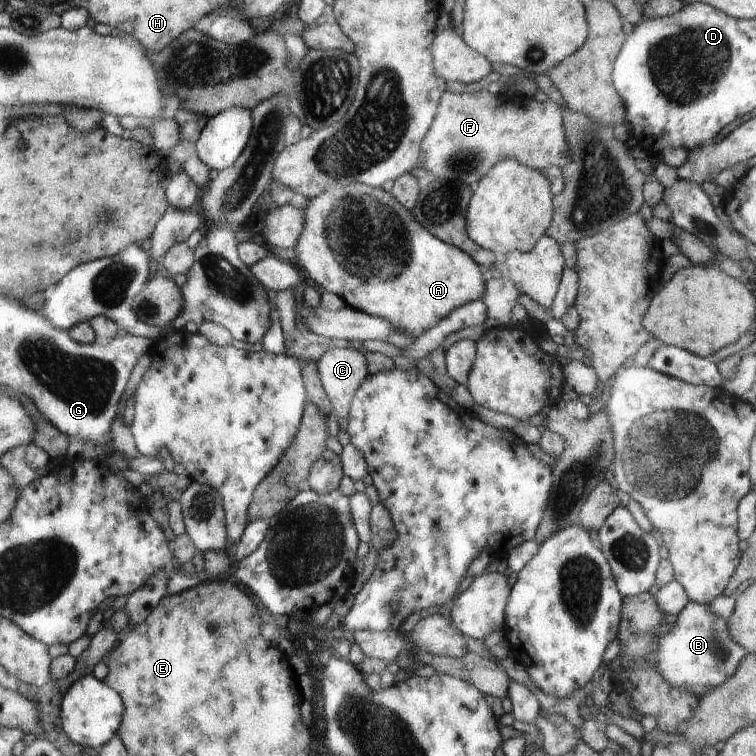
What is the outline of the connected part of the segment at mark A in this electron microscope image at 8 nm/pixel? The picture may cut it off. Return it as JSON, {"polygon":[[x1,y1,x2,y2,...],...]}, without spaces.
{"polygon":[[348,184,348,186,336,188,336,190,328,189,325,193,314,197,305,209,305,230,301,234,300,241,297,242,295,248,296,252,298,252,298,264,304,268,306,274,320,288,324,288,329,293,339,296,346,306,354,307,356,310,370,316,386,319,396,331,402,331,413,339,418,338,428,329,433,329,436,325,440,325,442,321,445,321,446,317,449,317,450,313,453,313,453,310,460,309,467,302,481,299,484,296,484,280,482,280,482,274,480,274,480,268,478,268,479,264,474,262,474,259,470,258,470,255,466,254,462,249,452,246,450,243,442,242,437,236,430,234,426,228,422,228,414,220,414,216,402,204,398,204,392,198,392,194,384,192,382,188,370,188,370,186,364,186,364,184]]}

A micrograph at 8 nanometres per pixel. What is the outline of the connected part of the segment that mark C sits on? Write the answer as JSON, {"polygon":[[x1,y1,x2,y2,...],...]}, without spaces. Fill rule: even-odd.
{"polygon":[[358,347,332,348,317,362,319,377,332,403,331,413,340,420,349,417,354,393,368,377,368,358]]}

